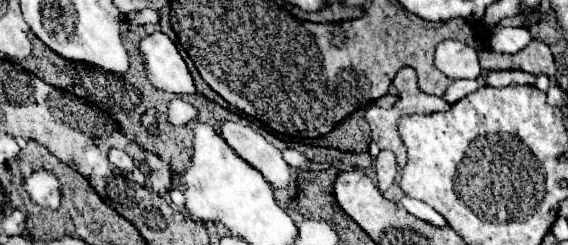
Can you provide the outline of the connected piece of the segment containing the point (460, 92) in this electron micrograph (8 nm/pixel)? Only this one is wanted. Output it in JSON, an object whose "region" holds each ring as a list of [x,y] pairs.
{"region":[[[479,75],[477,79],[469,79],[469,81],[467,81],[467,79],[459,79],[459,81],[453,81],[453,83],[449,85],[449,89],[447,89],[447,93],[445,93],[443,99],[455,103],[455,101],[467,97],[469,93],[473,93],[473,91],[485,87],[485,85],[487,85],[487,81],[485,81],[483,75]]]}

